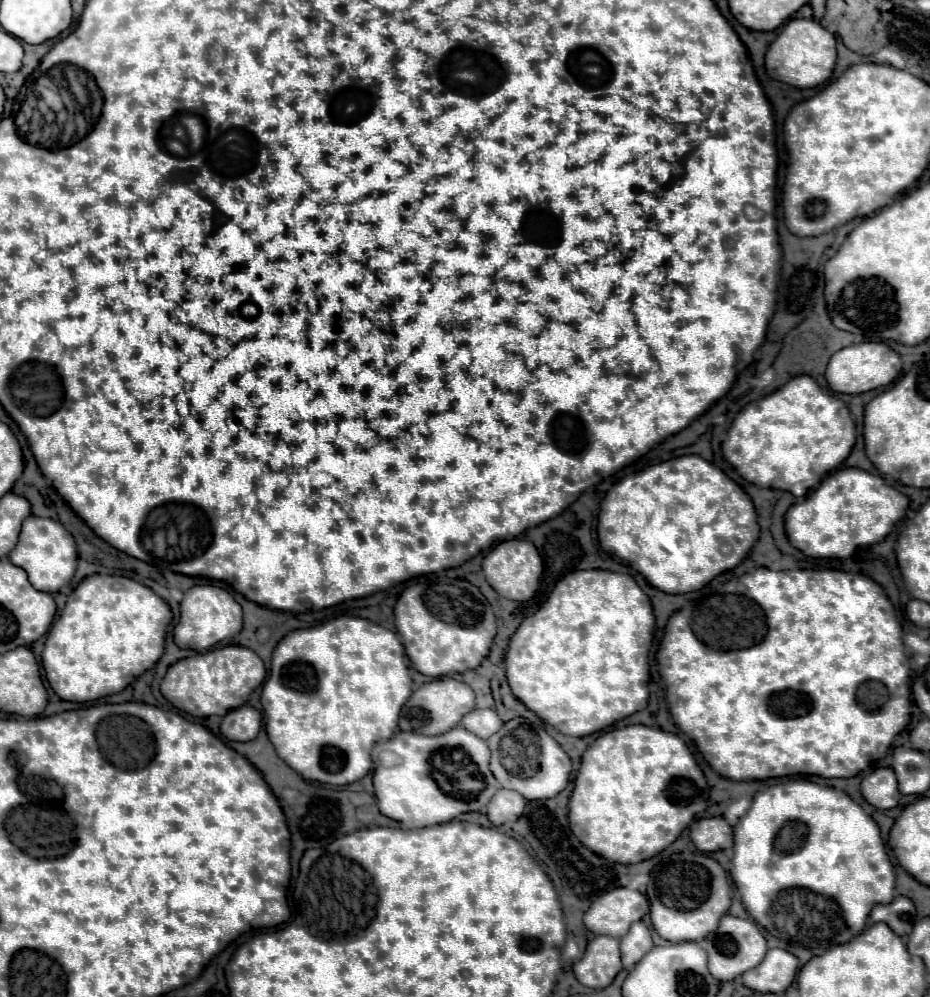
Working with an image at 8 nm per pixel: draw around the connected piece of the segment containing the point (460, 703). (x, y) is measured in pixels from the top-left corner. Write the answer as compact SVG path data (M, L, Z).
M440 677L436 681L424 683L410 695L400 713L400 729L422 735L446 733L446 729L458 725L462 717L468 715L470 711L474 711L474 691L462 681L456 681L452 677Z

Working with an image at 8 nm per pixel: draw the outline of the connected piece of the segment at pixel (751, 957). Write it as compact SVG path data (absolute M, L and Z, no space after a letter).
M728 913L720 919L720 927L716 929L716 933L710 933L706 939L700 941L700 945L702 945L702 949L706 949L708 969L718 981L732 981L732 979L740 977L742 973L754 969L754 965L758 965L762 961L762 957L768 953L766 939L760 933L758 925L754 921L738 919Z

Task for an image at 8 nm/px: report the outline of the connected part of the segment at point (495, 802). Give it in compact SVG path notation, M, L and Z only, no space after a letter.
M500 789L492 801L488 803L488 819L494 825L504 825L508 821L516 821L526 807L526 799L518 797L518 793L508 791L508 789Z

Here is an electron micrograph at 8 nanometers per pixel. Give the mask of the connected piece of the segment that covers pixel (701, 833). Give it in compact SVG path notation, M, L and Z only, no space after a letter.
M724 817L698 819L690 827L690 839L702 853L714 853L732 847L732 827Z

